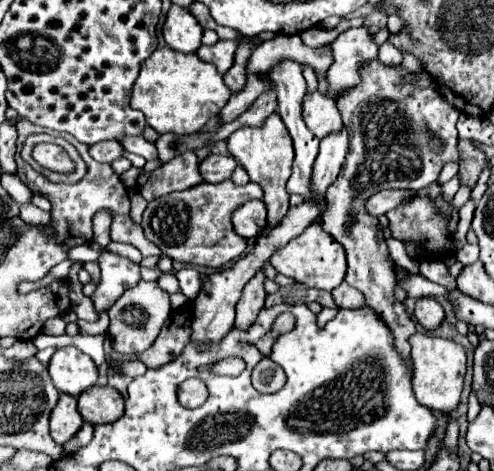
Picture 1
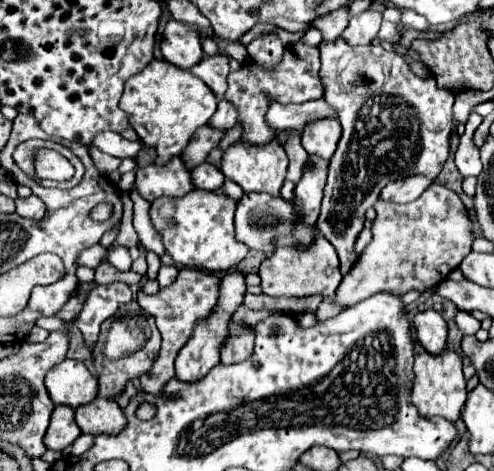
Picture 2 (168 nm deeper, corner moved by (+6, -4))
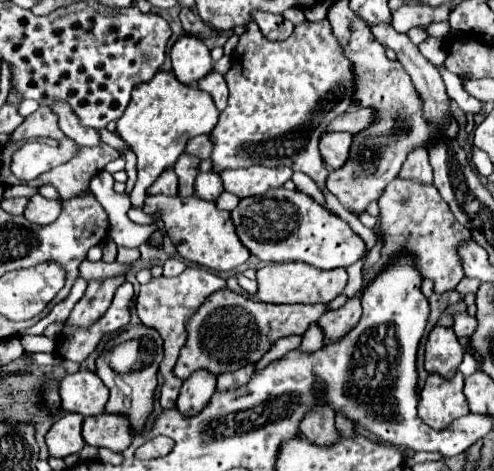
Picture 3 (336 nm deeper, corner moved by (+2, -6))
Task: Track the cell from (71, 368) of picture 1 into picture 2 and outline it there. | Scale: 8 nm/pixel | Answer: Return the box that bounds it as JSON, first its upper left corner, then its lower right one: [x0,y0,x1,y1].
[46,360,98,406]

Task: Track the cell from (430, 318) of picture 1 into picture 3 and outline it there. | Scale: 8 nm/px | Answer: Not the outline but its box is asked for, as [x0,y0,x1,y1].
[424,326,464,378]

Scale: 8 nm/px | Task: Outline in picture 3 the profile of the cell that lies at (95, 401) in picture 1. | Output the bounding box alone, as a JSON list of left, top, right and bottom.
[82,412,132,452]

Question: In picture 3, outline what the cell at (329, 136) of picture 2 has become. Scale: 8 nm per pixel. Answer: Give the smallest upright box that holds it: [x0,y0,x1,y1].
[320,132,350,168]

